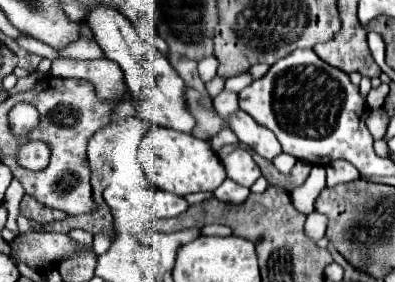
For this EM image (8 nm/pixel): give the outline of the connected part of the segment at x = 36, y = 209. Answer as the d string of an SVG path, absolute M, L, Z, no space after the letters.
M23 196L23 200L21 200L21 214L23 216L29 216L35 222L45 222L45 224L47 222L53 222L53 220L67 218L65 212L53 210L49 206L43 206L41 202L37 202L35 198L29 198L29 196Z

